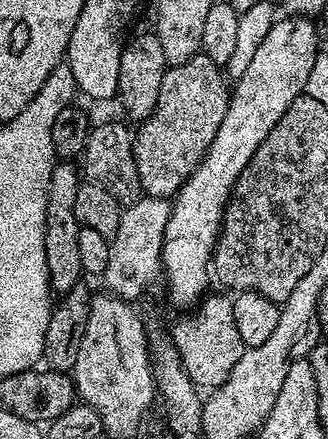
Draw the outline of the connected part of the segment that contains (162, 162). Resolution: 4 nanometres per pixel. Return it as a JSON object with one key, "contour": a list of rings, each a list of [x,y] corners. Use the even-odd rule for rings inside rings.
{"contour":[[[203,53],[166,69],[163,84],[159,87],[159,104],[155,104],[155,112],[151,112],[151,116],[136,127],[133,140],[139,184],[148,197],[172,199],[181,185],[193,175],[193,169],[200,164],[209,145],[215,140],[215,132],[219,132],[219,124],[223,124],[223,116],[229,107],[231,90],[228,85],[225,87],[225,82],[227,78],[222,67],[216,66]]]}

